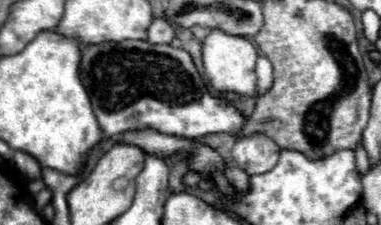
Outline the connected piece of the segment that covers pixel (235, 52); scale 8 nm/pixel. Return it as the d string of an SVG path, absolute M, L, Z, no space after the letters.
M212 28L202 42L202 60L204 60L204 70L210 78L210 84L218 92L238 92L244 96L256 94L256 48L254 44L244 38L244 36L230 36L226 32L220 32L218 28Z

